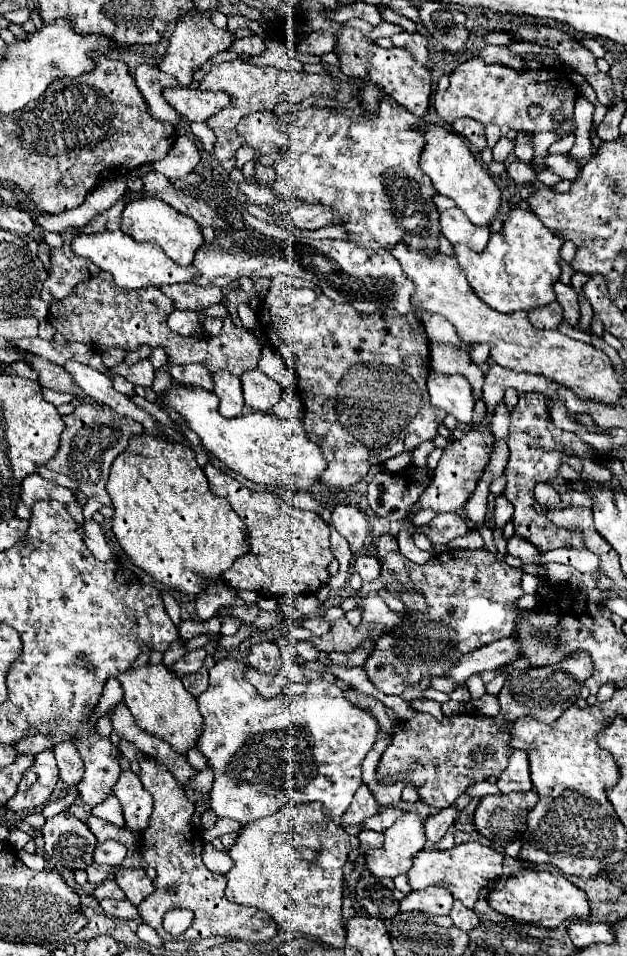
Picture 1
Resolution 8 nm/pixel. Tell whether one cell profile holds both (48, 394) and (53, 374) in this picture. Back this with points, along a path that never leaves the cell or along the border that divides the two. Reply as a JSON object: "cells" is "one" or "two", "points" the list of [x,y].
{"cells":"two","points":[[41,387],[50,388],[58,392],[70,393],[74,395],[76,399]]}

